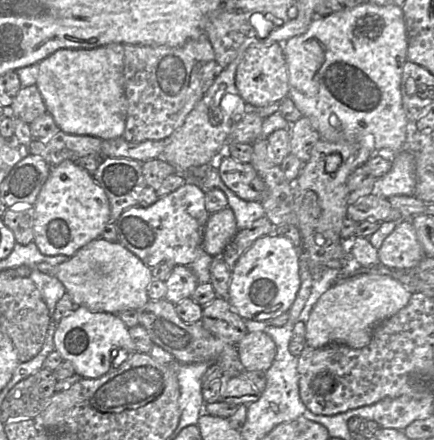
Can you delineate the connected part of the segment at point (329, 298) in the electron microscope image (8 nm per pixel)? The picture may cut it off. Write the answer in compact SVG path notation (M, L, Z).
M361 273L350 279L339 279L313 307L306 323L305 344L312 348L329 344L364 348L370 343L375 329L404 308L411 296L402 283L389 275Z

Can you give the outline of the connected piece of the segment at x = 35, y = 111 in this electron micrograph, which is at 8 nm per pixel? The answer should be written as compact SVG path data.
M37 86L21 87L12 104L7 109L6 116L19 118L27 124L47 113L46 106Z

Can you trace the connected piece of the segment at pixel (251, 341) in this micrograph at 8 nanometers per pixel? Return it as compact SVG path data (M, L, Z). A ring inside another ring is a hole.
M248 332L237 344L240 362L246 371L267 371L276 356L276 344L265 332Z

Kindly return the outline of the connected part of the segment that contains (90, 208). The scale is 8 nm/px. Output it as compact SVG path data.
M70 160L51 167L33 207L33 242L47 256L73 256L87 243L100 238L110 222L110 203L104 190L85 169Z

